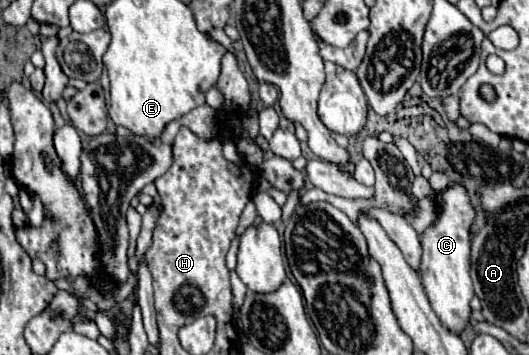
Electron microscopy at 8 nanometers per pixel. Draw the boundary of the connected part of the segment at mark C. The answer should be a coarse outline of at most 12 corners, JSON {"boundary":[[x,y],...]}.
{"boundary":[[461,182],[421,234],[421,282],[441,322],[469,324],[471,226]]}

